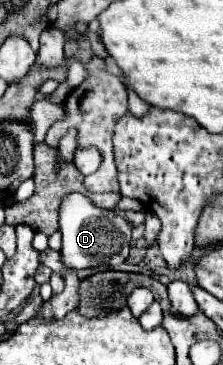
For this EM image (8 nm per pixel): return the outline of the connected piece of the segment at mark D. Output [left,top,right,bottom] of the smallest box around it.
[59,192,131,270]

